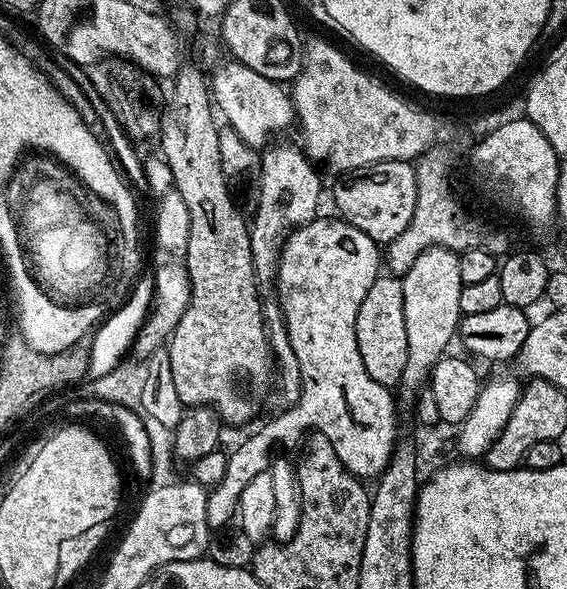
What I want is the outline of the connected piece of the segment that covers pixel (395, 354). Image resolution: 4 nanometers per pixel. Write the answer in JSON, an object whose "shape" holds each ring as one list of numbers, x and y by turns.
{"shape":[[380,275,375,278,373,287,369,287,369,291,365,291,365,299,361,299,355,330,357,351,361,351,361,363,365,363,365,371,369,371,377,383,388,387,398,386,407,358,405,295,403,282,398,276]]}

